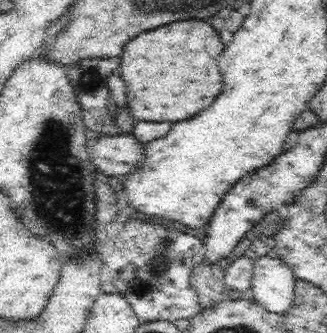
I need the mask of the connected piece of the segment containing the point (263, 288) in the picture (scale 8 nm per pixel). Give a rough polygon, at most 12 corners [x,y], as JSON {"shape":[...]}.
{"shape":[[281,257],[257,258],[251,287],[256,303],[288,313],[302,291]]}

